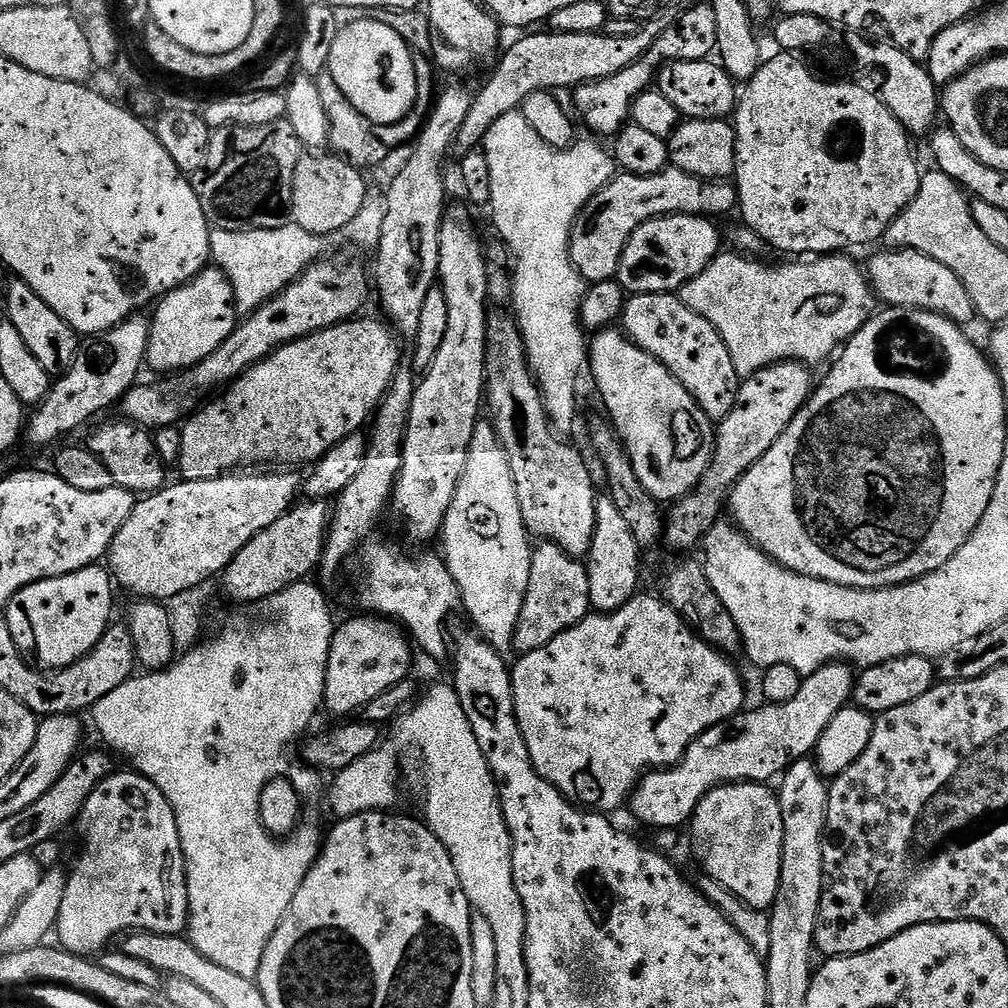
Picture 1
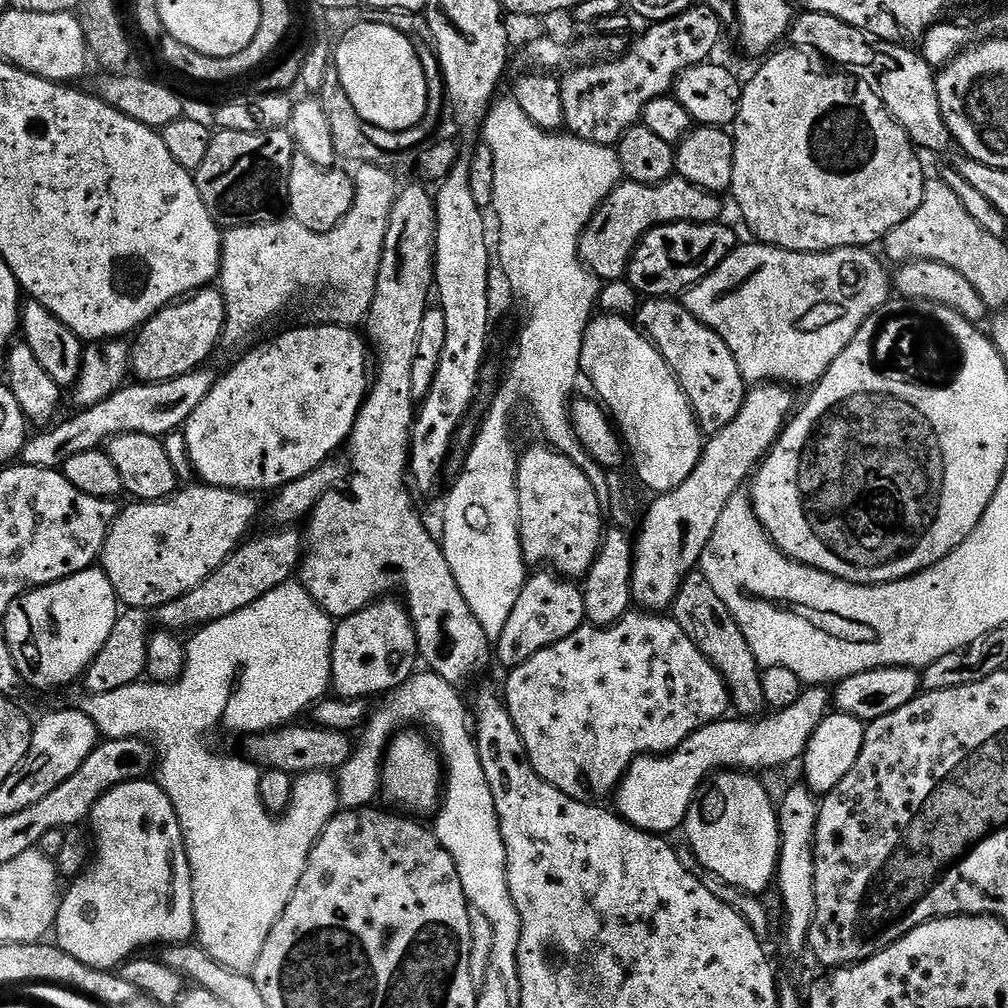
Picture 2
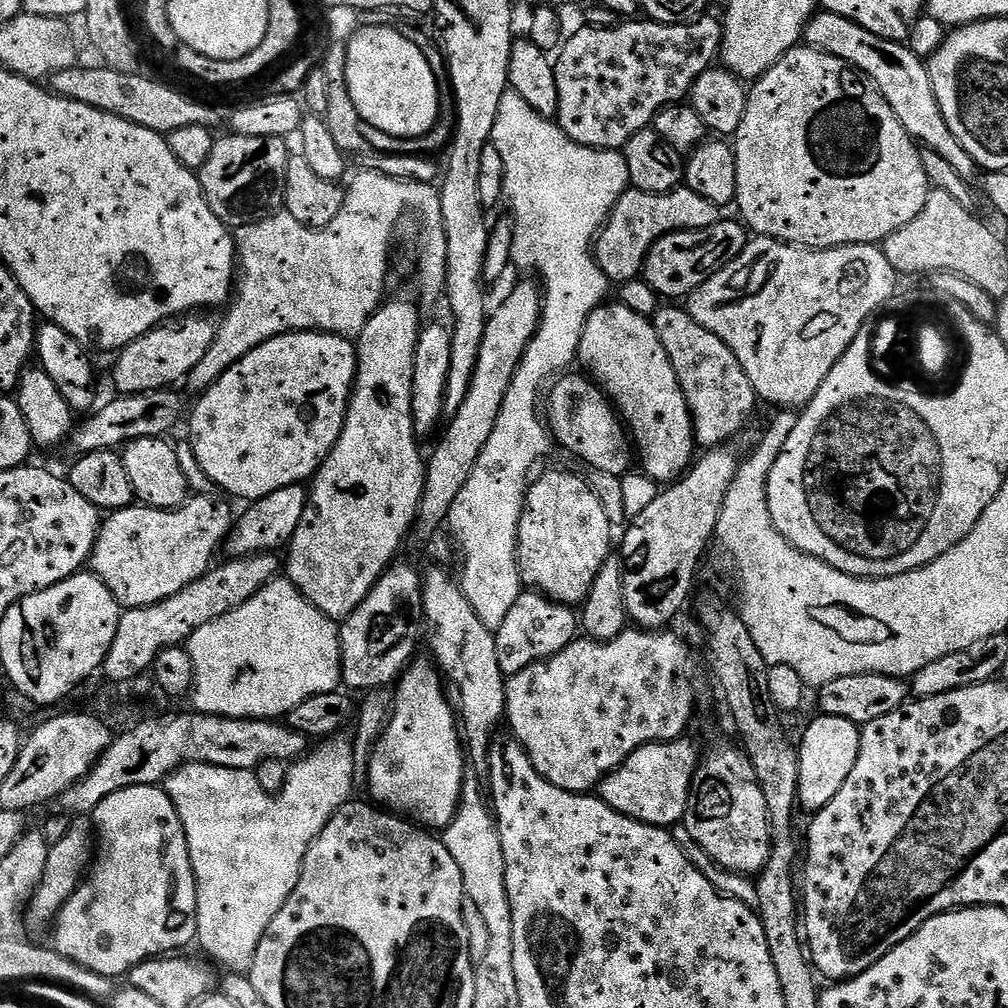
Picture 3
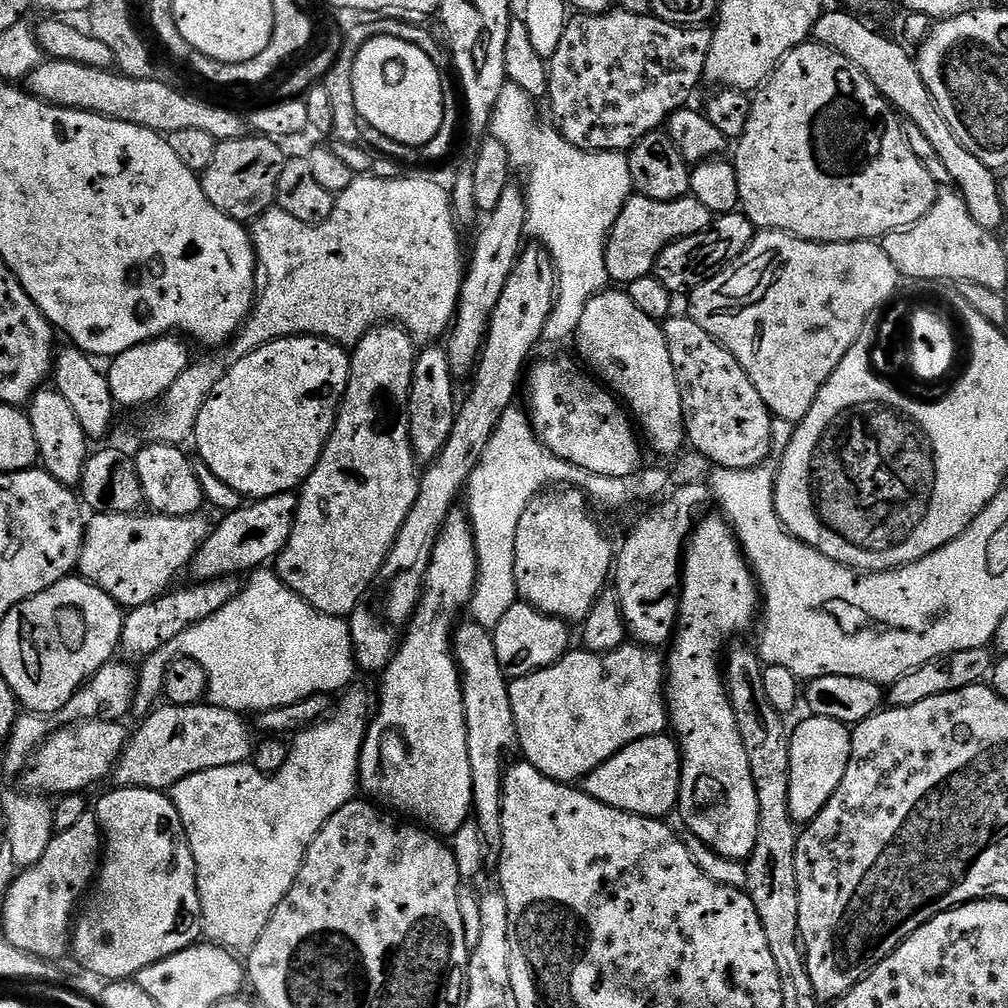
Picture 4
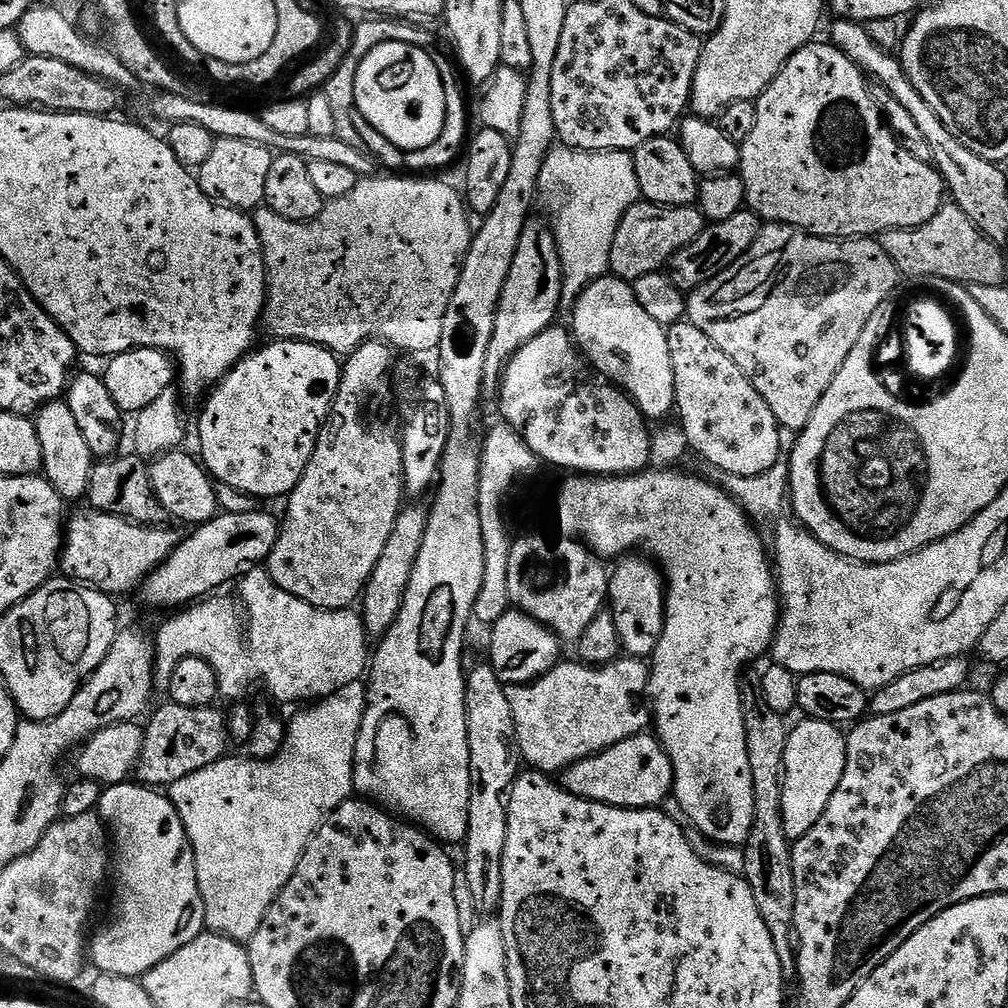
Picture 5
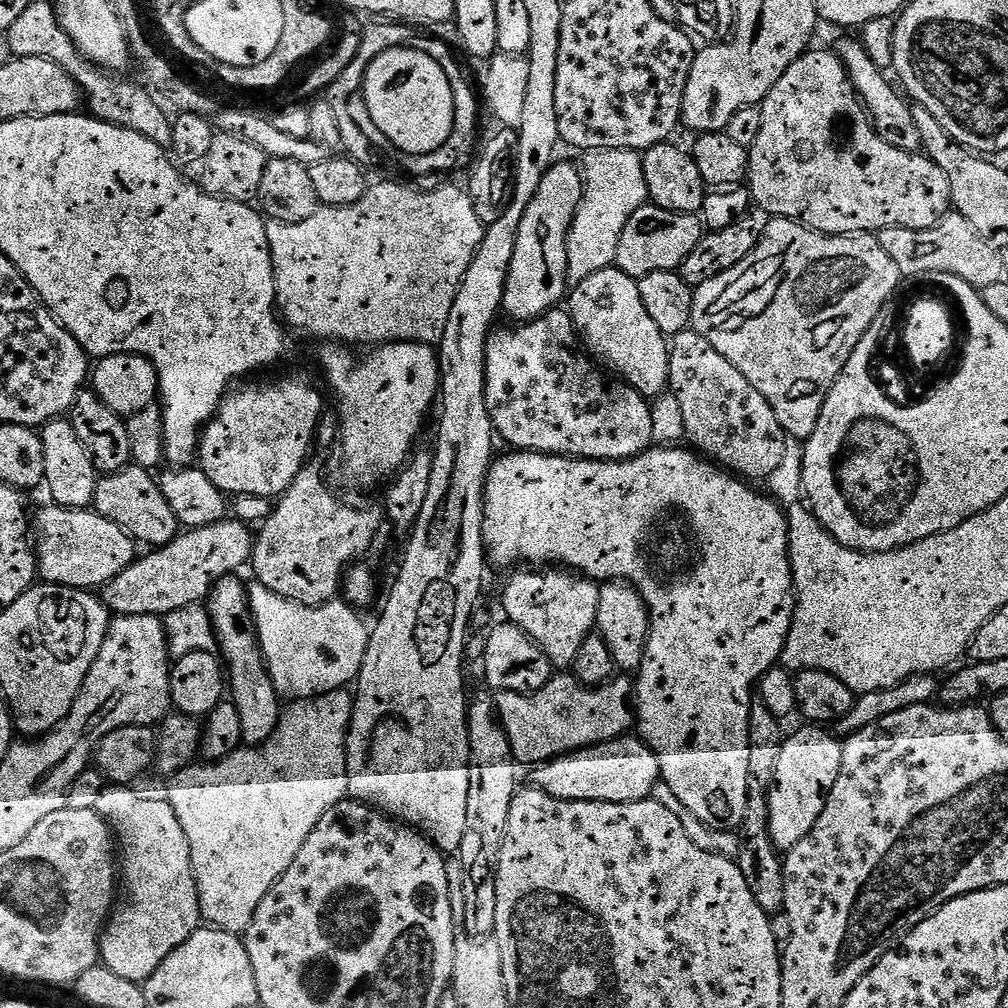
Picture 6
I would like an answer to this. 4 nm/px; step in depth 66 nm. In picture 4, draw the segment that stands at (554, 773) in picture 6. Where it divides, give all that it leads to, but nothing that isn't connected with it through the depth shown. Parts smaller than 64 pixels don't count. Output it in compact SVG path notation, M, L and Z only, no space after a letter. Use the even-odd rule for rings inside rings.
M671 735L647 736L630 742L582 781L582 791L614 810L635 816L667 818L680 803L680 746Z

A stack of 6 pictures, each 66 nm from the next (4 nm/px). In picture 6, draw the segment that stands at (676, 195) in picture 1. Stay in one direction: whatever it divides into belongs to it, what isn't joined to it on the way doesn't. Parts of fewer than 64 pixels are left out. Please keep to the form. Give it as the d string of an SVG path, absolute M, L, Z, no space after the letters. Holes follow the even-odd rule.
M655 206L639 208L630 218L630 222L626 222L626 230L622 230L622 238L618 238L615 267L637 278L646 274L654 274L655 272L677 271L680 263L694 250L694 246L698 246L698 242L705 234L706 229L699 215L678 214L677 212L662 210Z

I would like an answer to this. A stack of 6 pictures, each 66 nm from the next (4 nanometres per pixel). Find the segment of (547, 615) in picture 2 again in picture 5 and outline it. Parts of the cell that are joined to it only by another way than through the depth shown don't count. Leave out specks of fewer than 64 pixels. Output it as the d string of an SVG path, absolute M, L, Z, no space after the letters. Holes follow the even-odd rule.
M509 610L498 618L498 622L491 625L492 632L492 657L490 663L494 674L506 686L514 684L531 684L534 680L546 675L551 668L556 667L560 656L561 639L555 632L551 632L544 624L527 616L519 610Z

